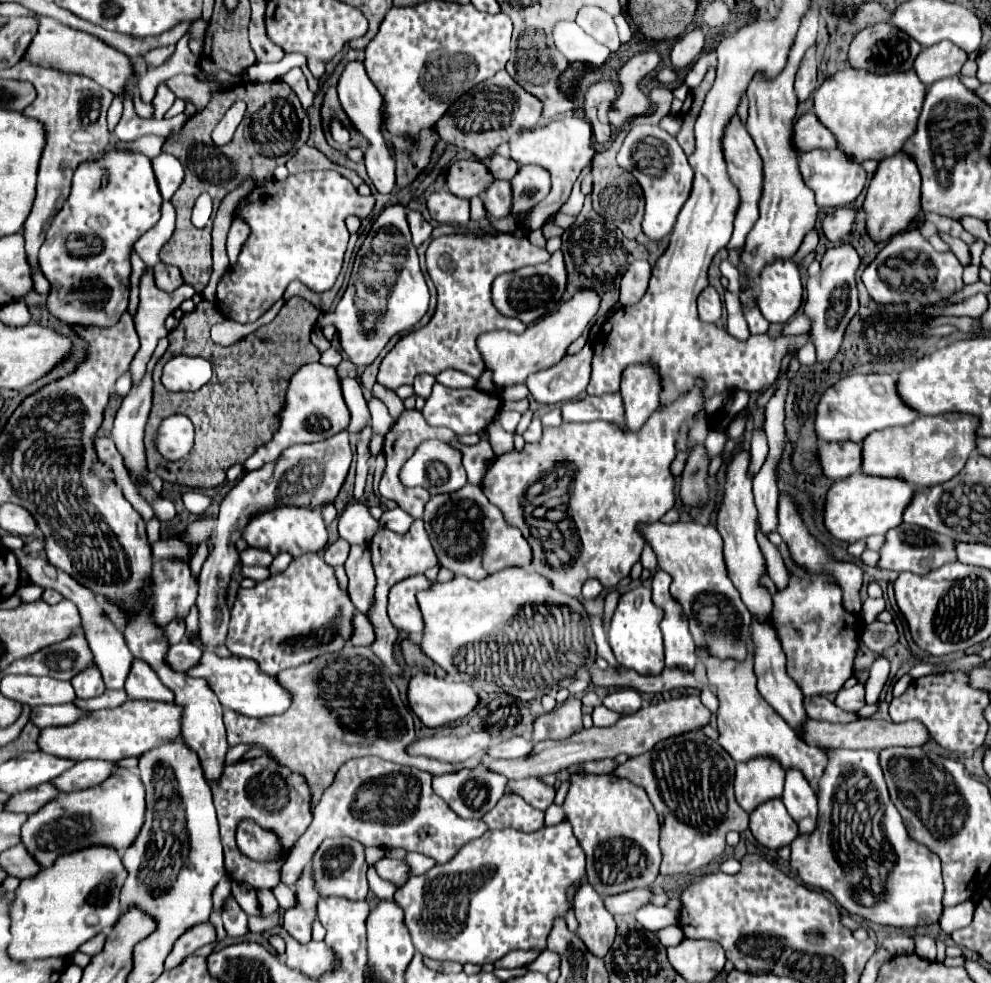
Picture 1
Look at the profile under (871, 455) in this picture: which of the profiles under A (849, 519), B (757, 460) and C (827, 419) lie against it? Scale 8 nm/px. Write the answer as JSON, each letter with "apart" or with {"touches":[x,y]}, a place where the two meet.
{"A":{"touches":[888,477]},"B":"apart","C":{"touches":[890,427]}}

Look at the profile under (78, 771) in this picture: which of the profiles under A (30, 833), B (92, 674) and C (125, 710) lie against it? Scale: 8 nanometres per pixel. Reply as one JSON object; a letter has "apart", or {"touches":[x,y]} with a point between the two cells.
{"A":{"touches":[92,786]},"B":"apart","C":{"touches":[97,759]}}

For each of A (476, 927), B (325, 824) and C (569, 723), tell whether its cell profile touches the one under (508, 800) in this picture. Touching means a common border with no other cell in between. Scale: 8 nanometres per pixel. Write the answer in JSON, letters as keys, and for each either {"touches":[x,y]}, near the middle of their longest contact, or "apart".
{"A":{"touches":[517,829]},"B":{"touches":[485,824]},"C":"apart"}

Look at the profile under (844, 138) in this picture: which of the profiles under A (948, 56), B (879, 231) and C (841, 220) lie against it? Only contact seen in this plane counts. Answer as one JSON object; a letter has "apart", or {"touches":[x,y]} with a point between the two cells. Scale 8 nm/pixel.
{"A":{"touches":[919,78]},"B":{"touches":[890,155]},"C":"apart"}

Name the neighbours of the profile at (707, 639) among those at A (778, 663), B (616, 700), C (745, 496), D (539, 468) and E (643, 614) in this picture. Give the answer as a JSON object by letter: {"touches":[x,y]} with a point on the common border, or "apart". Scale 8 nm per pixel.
{"A":{"touches":[751,636]},"B":"apart","C":{"touches":[728,574]},"D":{"touches":[646,524]},"E":"apart"}

